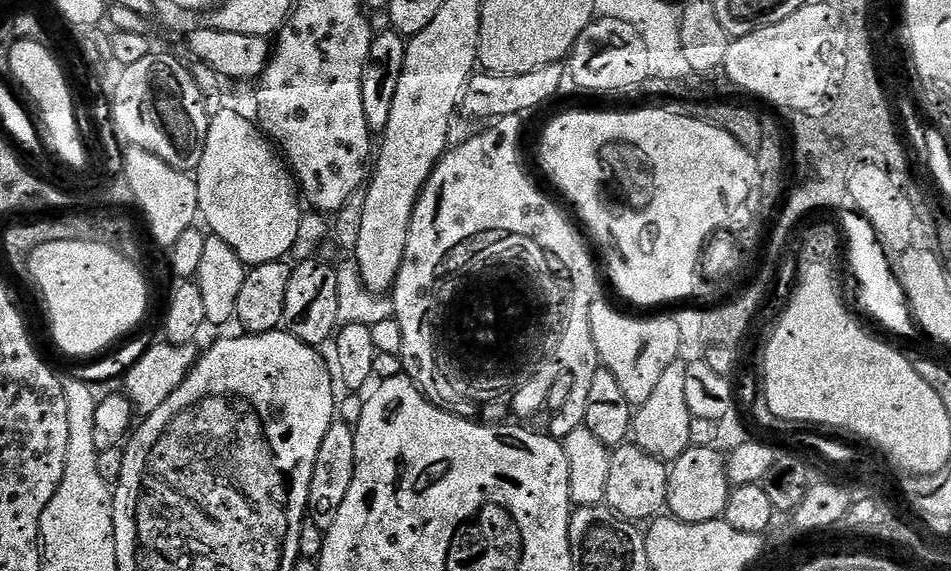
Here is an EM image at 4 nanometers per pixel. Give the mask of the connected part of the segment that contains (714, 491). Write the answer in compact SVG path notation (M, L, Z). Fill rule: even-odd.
M719 447L694 448L684 451L677 460L671 461L668 469L668 507L667 511L684 524L701 524L719 520L726 510L726 502L733 490L728 478L728 462Z

